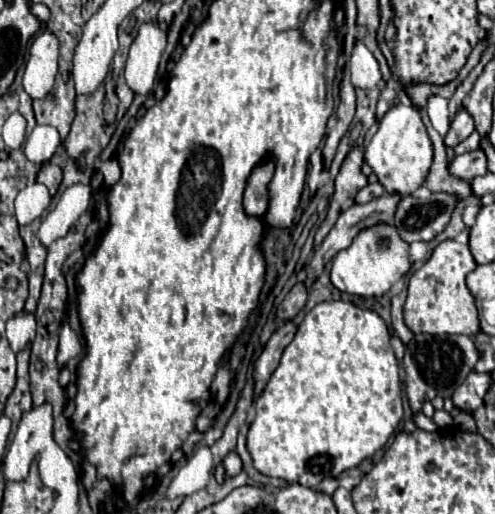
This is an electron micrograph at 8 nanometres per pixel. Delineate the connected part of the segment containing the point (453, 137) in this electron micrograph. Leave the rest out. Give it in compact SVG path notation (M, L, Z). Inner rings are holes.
M460 110L454 118L454 122L450 124L448 134L444 136L444 144L448 148L454 148L456 144L460 144L462 140L466 140L470 134L474 132L474 118L468 114L468 110Z

